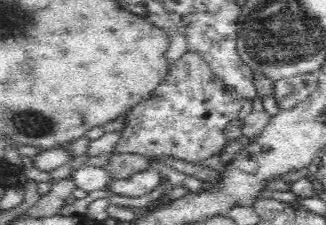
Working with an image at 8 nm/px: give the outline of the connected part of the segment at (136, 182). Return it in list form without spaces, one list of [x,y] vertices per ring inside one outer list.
[[[149,168],[123,180],[111,180],[108,184],[108,196],[114,194],[132,196],[133,198],[145,196],[161,184],[161,175],[157,169]]]

